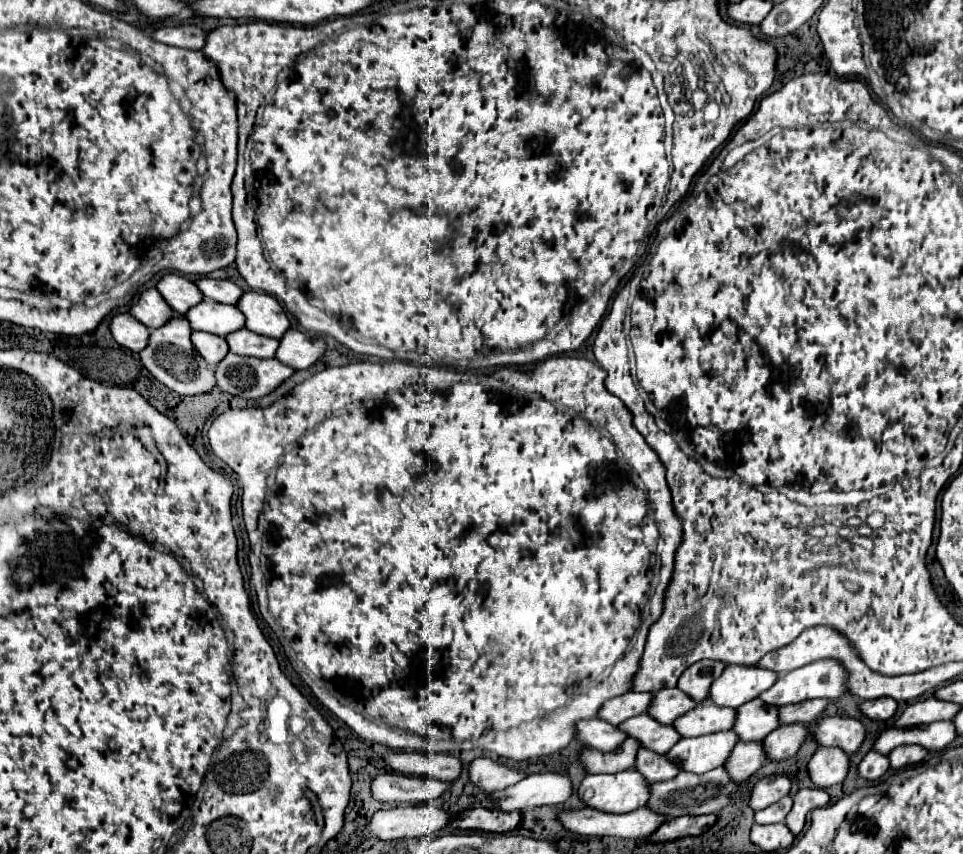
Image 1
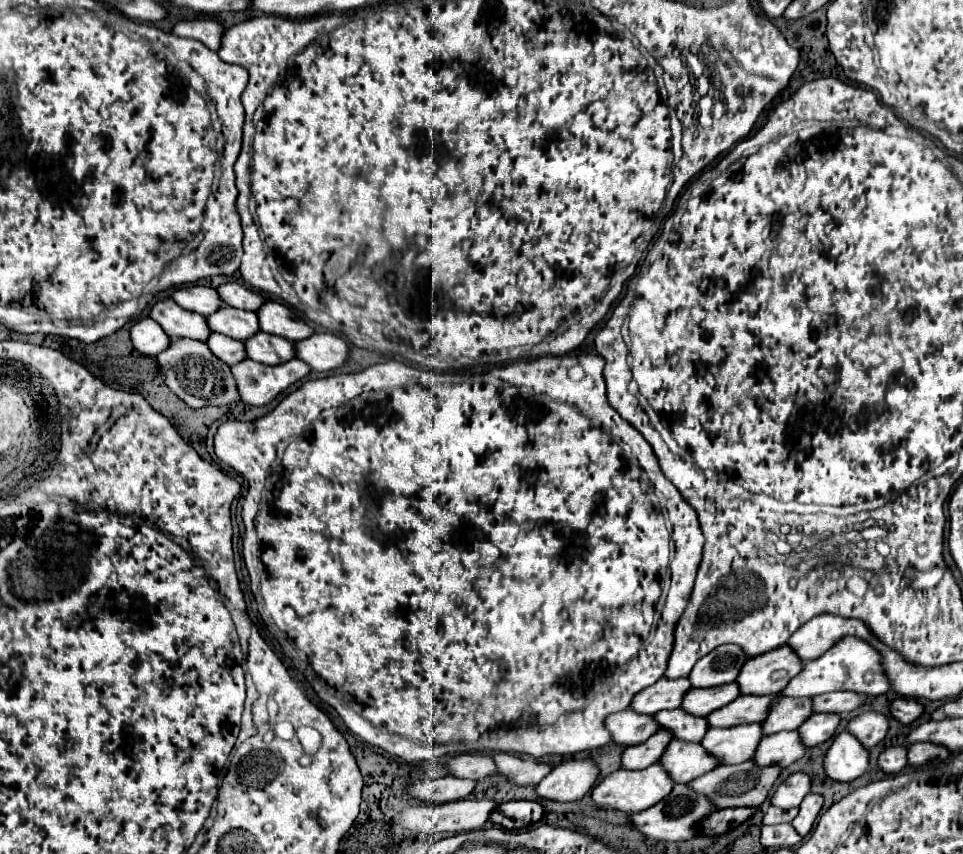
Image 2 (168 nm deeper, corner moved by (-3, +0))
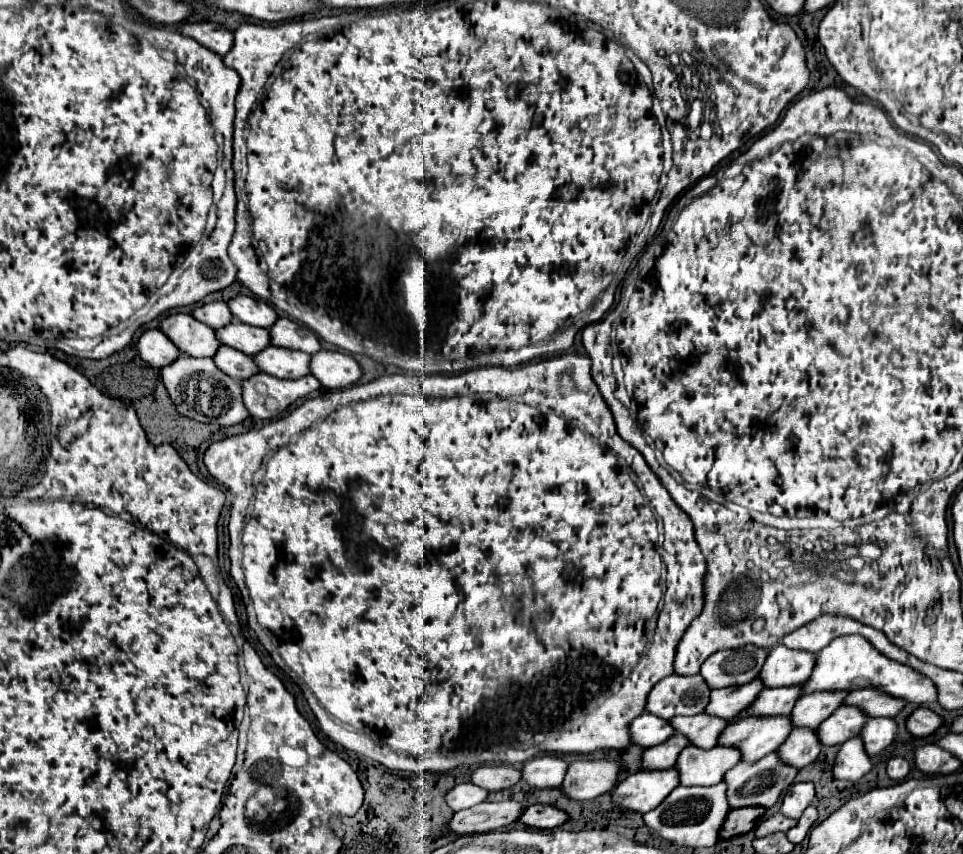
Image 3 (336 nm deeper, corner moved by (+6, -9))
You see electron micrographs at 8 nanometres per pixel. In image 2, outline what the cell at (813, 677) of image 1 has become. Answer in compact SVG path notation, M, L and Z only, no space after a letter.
M844 637L838 641L832 649L828 649L822 657L808 661L800 675L792 677L792 681L782 689L782 697L814 697L820 693L832 693L832 691L854 691L864 693L868 697L882 695L890 689L888 679L882 673L880 667L880 655L874 647L868 643L856 639L856 637Z

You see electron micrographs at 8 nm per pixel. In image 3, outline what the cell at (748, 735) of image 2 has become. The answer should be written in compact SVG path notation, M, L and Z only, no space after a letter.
M745 716L725 728L719 746L735 746L741 750L743 762L757 762L775 752L791 730L791 716Z

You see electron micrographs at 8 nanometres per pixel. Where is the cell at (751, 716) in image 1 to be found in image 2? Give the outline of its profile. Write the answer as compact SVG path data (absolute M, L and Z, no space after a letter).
M776 697L776 701L772 701L772 713L768 713L768 717L760 725L764 725L764 735L772 735L780 731L798 729L810 715L812 715L812 699Z

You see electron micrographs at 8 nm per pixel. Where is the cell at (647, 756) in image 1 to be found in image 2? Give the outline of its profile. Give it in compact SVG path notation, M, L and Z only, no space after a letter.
M672 739L668 749L664 749L664 757L660 757L660 765L674 783L690 783L706 771L712 771L718 763L702 745Z

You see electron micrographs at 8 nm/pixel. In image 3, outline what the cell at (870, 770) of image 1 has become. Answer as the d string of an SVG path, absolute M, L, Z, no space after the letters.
M889 758L887 774L889 774L891 780L901 782L901 780L905 780L909 776L909 772L911 772L911 764L905 758Z

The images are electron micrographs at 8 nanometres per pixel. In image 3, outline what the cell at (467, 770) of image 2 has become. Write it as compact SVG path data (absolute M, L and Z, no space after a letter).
M479 766L471 782L485 788L485 790L505 790L521 782L521 770L513 766Z

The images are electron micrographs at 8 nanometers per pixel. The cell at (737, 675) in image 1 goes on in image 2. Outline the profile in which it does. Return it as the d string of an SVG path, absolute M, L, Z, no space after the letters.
M782 645L770 653L748 659L744 669L740 669L736 683L740 687L740 695L780 693L788 681L800 673L800 669L802 661L798 655L788 645Z

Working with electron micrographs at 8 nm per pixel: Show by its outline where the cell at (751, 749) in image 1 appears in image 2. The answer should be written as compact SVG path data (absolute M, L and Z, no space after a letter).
M780 731L764 737L756 747L756 765L780 765L788 767L804 755L806 747L800 743L796 731Z

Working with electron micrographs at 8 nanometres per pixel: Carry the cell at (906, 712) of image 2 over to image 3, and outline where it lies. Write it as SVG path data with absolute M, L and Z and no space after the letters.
M917 708L909 720L907 720L907 730L913 734L913 736L919 736L919 738L925 738L925 736L931 736L935 734L941 726L945 724L943 716L927 710L927 708Z

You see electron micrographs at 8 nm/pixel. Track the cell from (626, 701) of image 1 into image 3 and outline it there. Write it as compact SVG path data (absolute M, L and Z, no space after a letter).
M671 674L663 678L647 698L647 712L661 718L693 716L707 708L711 688L701 674L679 676Z

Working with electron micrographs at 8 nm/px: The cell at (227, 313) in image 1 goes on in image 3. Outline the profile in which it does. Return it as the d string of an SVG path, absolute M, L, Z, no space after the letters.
M233 320L231 326L225 326L217 330L217 336L225 346L231 346L235 350L241 350L243 354L255 356L259 350L265 350L271 346L271 334L267 328L257 328L257 326L247 326L239 320Z

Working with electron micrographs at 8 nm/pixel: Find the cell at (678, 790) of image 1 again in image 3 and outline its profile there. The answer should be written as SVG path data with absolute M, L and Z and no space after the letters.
M777 752L761 758L759 762L739 762L735 768L731 768L725 774L725 782L727 782L727 798L731 808L743 808L743 806L763 806L763 808L771 808L777 804L777 800L781 798L781 794L793 784L795 776L797 776L799 768L793 768L789 764L785 764L781 758L777 758Z

